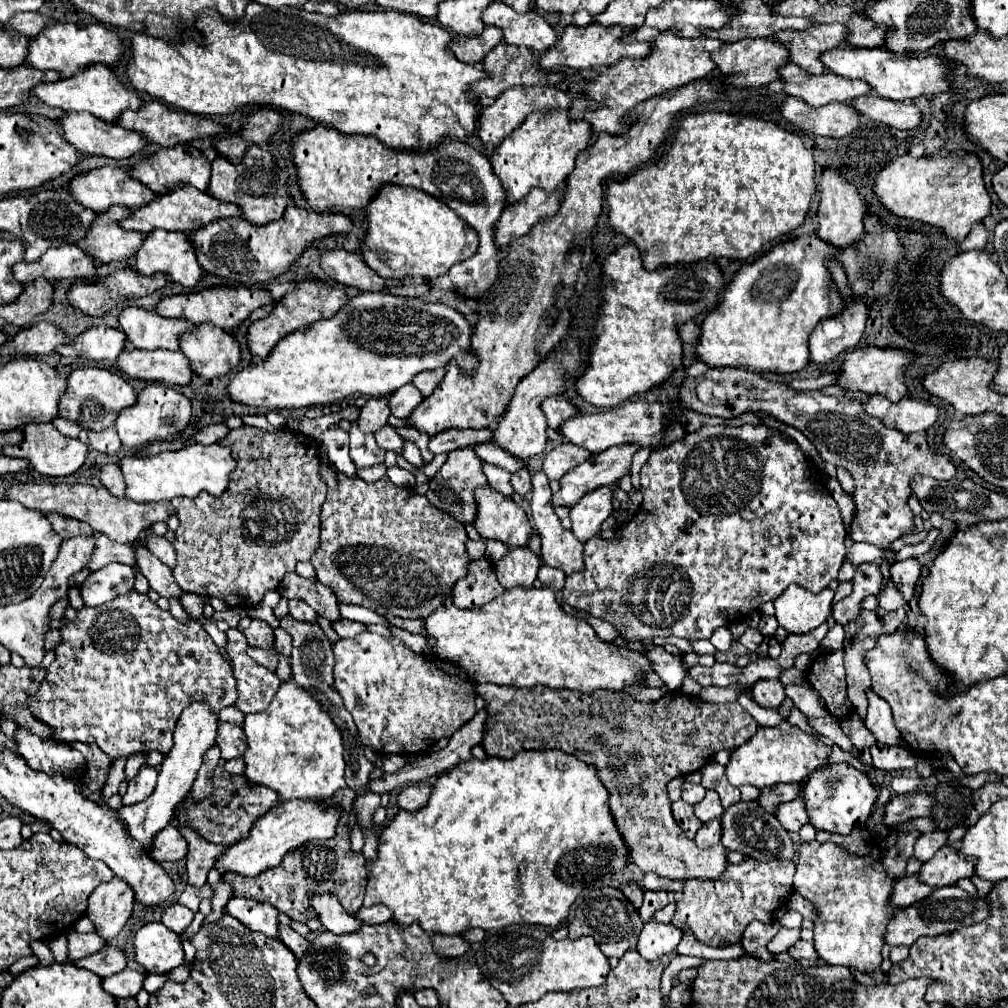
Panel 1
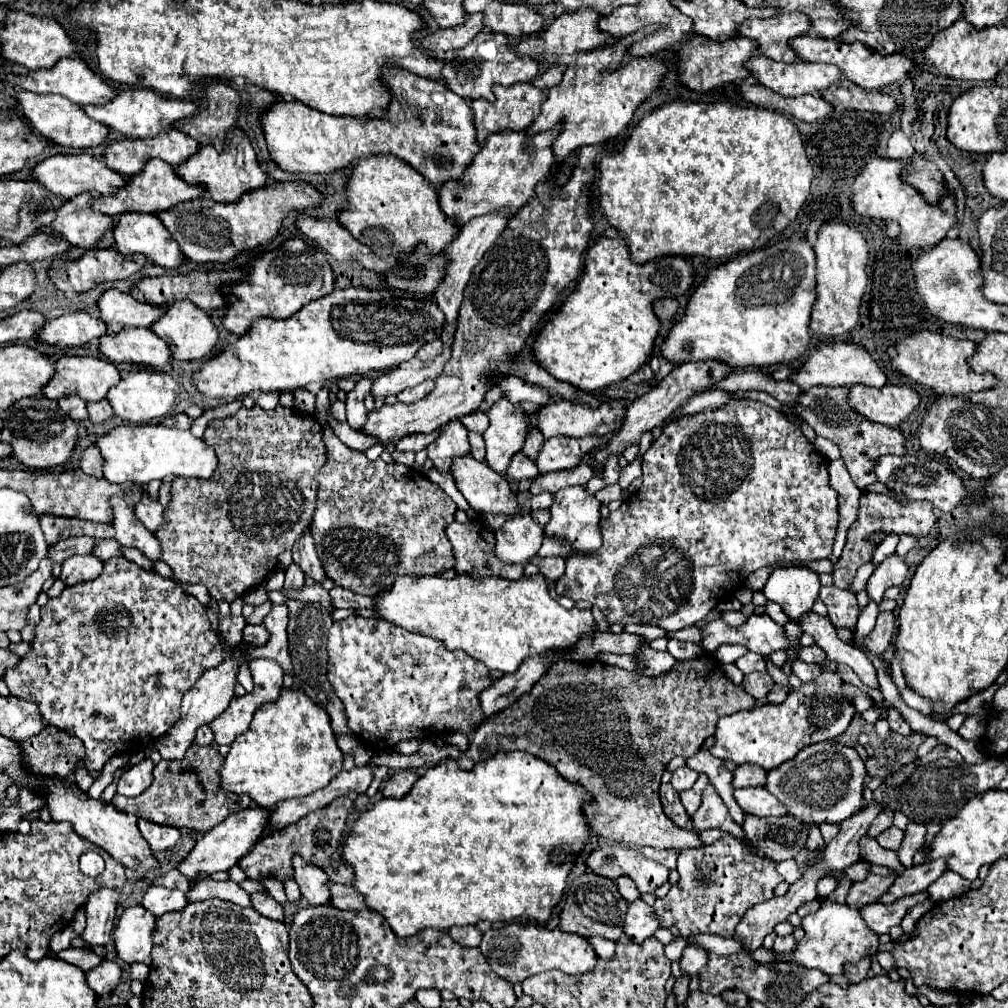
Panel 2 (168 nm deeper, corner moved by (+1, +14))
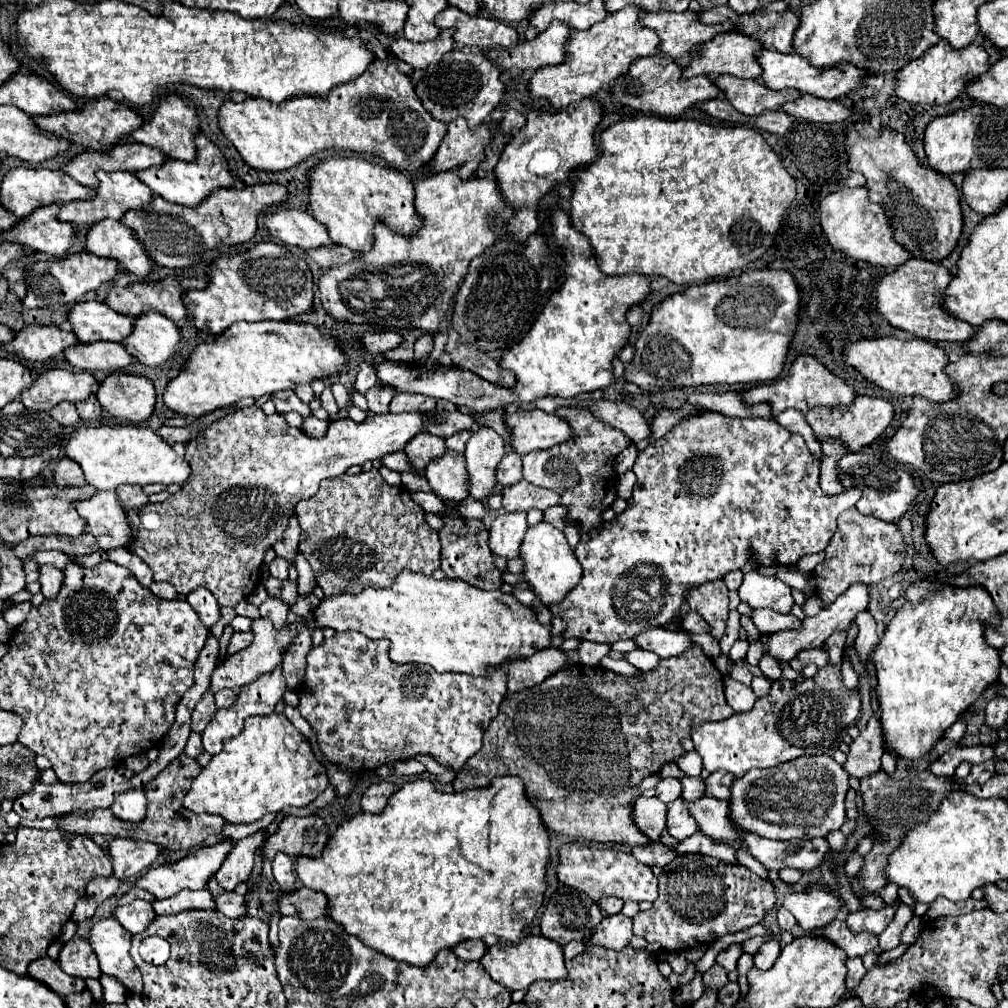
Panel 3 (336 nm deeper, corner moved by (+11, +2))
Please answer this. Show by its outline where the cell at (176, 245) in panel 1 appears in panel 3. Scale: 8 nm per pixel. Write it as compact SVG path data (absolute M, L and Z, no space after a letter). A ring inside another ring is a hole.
M111 218L101 220L89 228L87 252L97 254L101 258L113 258L139 278L147 276L153 268L153 260L137 242L133 230L129 230L123 222Z

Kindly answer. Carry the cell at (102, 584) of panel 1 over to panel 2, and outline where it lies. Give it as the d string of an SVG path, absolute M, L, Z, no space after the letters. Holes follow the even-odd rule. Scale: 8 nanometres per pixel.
M87 554L87 556L73 556L67 558L63 562L61 568L61 580L67 586L73 586L77 582L87 582L91 578L95 578L95 574L99 574L99 570L103 570L103 560Z

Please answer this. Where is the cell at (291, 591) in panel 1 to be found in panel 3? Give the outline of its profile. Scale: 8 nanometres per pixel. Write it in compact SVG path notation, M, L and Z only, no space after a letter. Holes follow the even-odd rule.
M291 516L285 538L279 540L273 546L273 550L277 552L277 556L281 556L281 558L285 558L293 564L293 558L297 558L297 552L299 552L299 540L301 540L301 528L299 528L299 522L297 522L297 516Z

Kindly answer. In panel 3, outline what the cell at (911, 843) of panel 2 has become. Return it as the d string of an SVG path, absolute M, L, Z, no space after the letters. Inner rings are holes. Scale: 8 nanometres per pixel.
M895 840L883 842L881 846L875 846L865 856L865 866L861 868L861 874L863 874L861 884L863 884L863 888L867 888L867 892L877 892L881 886L887 884L885 866L889 864L889 856L897 844L901 844L901 842L895 842Z

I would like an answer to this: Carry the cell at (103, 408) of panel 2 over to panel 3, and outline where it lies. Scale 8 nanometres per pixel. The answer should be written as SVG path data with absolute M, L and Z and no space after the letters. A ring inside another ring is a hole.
M91 396L87 402L79 402L75 406L77 406L81 420L99 420L101 418L101 406L95 396Z

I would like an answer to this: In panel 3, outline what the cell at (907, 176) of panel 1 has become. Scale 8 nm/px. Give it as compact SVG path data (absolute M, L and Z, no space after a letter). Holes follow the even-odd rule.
M867 186L859 188L841 188L831 192L821 200L821 228L835 250L845 252L857 260L879 264L885 268L897 268L913 258L903 246L893 240L893 226L885 216L885 210L879 204L869 202Z

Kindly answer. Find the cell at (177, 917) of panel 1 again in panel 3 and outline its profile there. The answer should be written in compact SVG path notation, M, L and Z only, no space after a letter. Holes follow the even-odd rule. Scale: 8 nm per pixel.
M133 900L127 906L119 906L115 910L115 918L121 922L125 930L129 930L131 934L139 934L145 930L145 926L149 926L149 922L153 922L155 914L153 914L151 902Z

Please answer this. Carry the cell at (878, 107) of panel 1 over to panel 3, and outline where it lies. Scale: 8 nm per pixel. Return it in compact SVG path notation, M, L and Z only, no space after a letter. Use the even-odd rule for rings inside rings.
M803 94L803 98L795 102L787 102L783 110L807 122L845 122L853 116L853 110L843 106L841 102L817 98L811 94Z

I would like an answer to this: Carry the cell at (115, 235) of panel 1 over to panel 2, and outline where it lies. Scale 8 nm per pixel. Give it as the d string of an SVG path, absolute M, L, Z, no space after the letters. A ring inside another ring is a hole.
M79 194L71 200L65 200L55 208L55 220L49 224L51 232L65 238L71 246L93 248L103 232L113 228L113 218L91 210L91 202L97 194Z

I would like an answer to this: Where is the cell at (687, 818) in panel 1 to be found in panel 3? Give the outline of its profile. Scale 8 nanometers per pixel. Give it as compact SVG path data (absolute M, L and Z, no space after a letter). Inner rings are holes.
M639 796L633 806L633 820L653 842L661 840L661 832L665 830L667 806L659 798Z

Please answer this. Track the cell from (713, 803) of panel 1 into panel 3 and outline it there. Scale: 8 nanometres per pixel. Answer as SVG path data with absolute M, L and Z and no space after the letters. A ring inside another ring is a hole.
M681 798L667 804L667 810L667 832L673 838L681 842L697 832L697 822L693 822L693 816L689 814L689 810L685 810L685 802Z

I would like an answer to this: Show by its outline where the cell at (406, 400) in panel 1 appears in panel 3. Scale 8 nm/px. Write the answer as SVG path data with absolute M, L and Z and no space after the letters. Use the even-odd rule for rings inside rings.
M397 392L391 400L391 412L401 414L401 412L431 412L435 410L437 400L435 398L425 398L421 394L405 394Z

